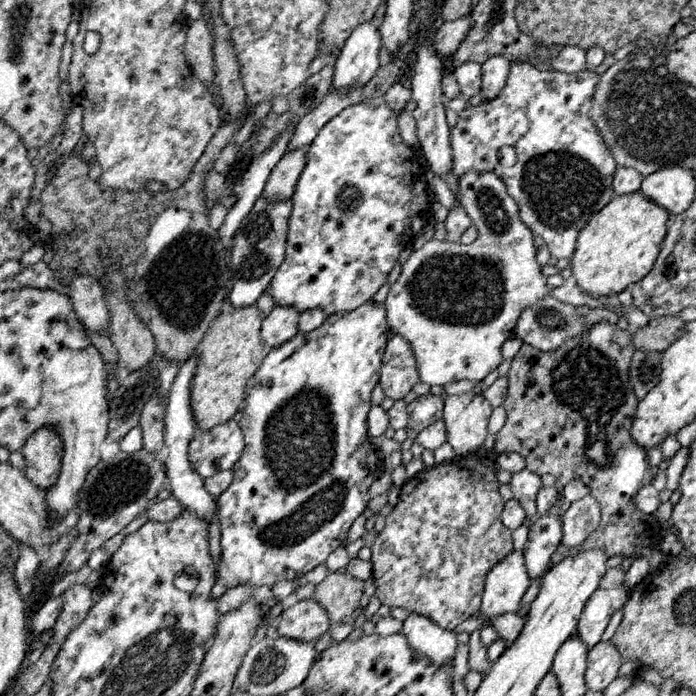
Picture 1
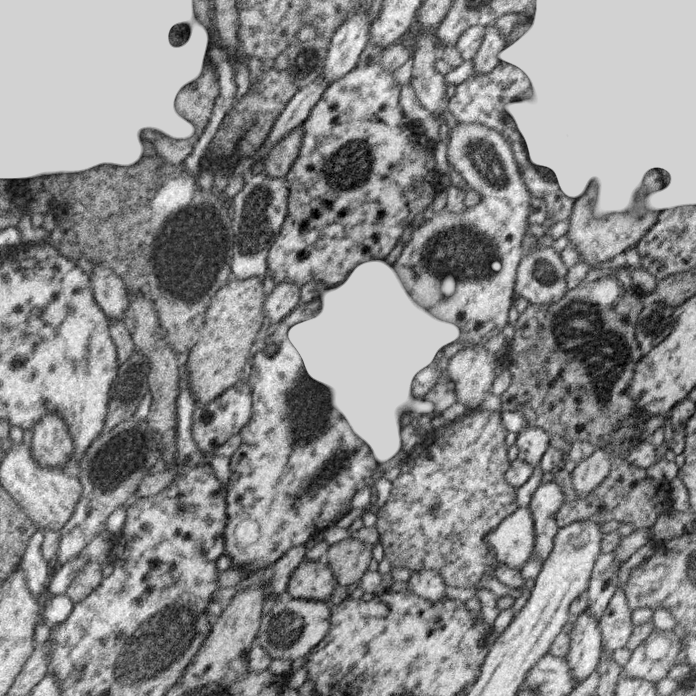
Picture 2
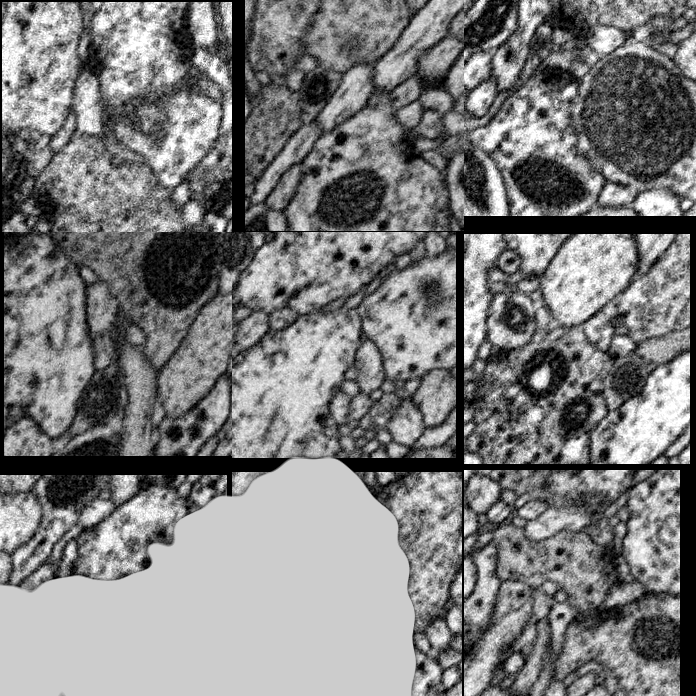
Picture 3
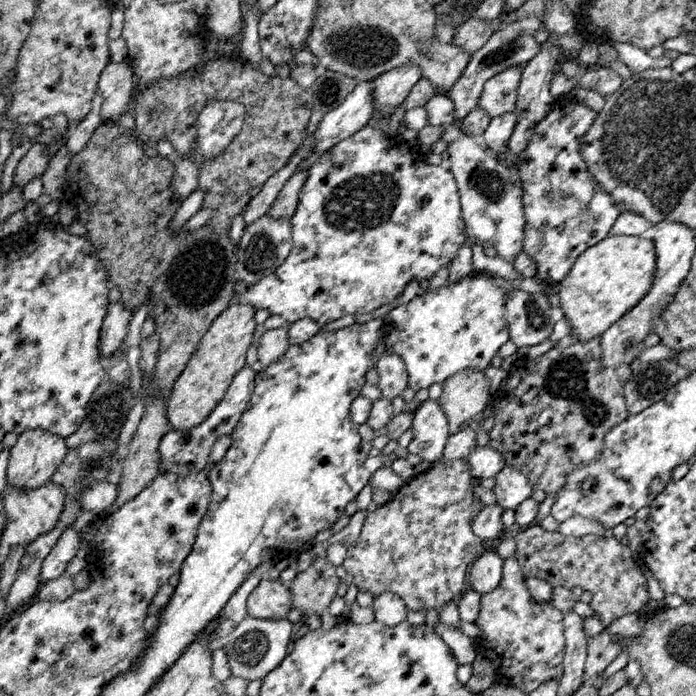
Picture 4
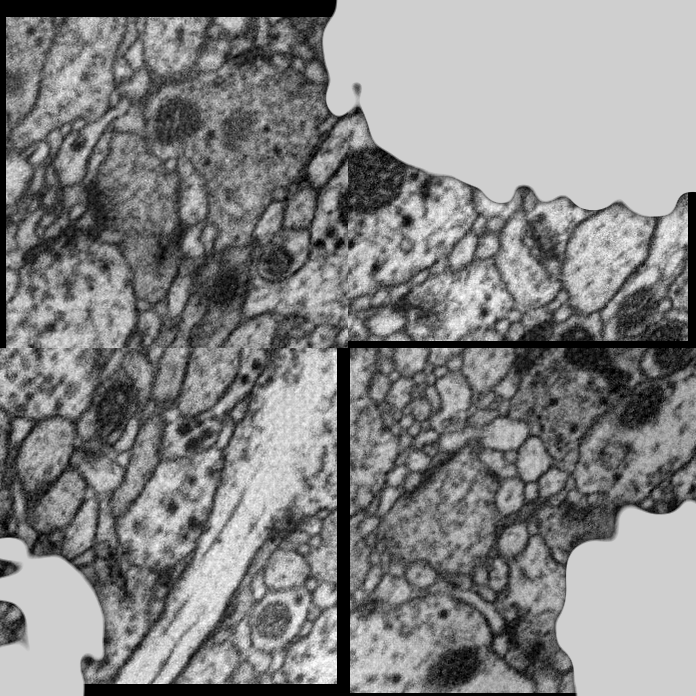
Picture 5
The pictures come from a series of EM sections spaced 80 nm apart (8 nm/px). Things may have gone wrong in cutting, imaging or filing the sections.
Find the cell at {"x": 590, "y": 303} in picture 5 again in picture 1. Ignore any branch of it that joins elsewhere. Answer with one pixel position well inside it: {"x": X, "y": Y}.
{"x": 619, "y": 246}

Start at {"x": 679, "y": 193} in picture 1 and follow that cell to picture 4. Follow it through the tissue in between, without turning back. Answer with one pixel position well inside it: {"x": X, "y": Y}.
{"x": 622, "y": 344}

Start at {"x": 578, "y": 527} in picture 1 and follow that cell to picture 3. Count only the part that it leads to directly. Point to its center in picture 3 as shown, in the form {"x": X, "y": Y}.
{"x": 576, "y": 519}

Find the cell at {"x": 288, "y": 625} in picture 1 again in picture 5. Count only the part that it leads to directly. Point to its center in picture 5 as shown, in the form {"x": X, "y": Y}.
{"x": 285, "y": 569}

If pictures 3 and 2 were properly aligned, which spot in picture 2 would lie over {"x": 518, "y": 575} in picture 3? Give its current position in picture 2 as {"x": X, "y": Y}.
{"x": 574, "y": 519}

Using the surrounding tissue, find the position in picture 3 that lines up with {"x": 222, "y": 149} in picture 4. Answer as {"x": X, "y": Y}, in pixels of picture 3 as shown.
{"x": 199, "y": 153}

